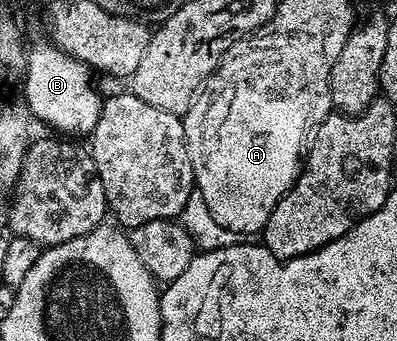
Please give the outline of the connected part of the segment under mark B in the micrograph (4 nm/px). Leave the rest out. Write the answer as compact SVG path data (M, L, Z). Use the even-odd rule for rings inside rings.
M51 41L38 42L27 51L25 57L24 100L29 115L66 136L90 136L101 117L103 95L95 92L92 70L76 57L66 55Z

